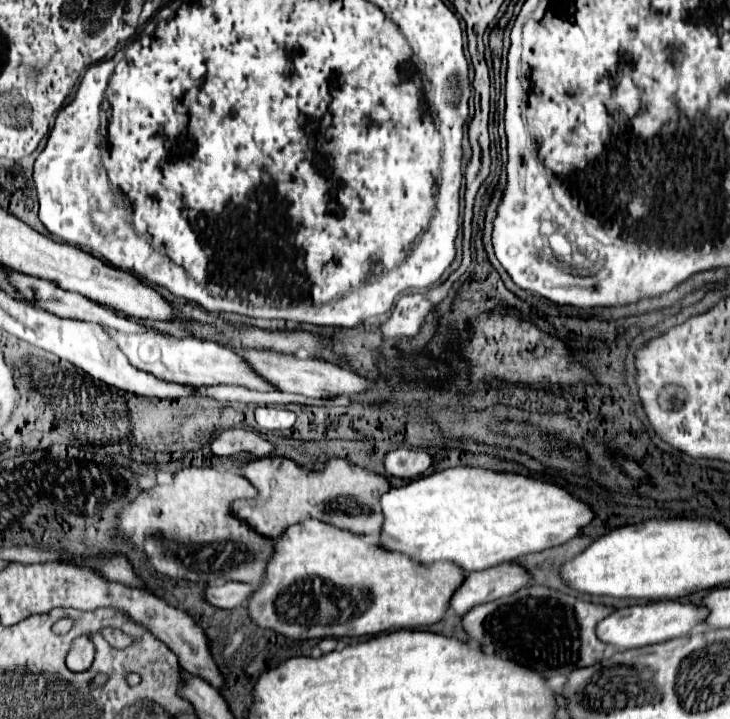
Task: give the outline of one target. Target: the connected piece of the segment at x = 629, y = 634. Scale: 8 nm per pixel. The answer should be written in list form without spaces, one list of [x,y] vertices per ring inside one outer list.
[[[653,601],[647,605],[625,607],[611,613],[597,625],[597,637],[617,649],[633,649],[633,647],[653,645],[653,643],[689,635],[691,629],[701,625],[707,615],[709,615],[709,609],[705,605],[681,603],[681,601]]]

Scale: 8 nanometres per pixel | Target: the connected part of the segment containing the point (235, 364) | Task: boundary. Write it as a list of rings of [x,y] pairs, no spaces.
[[[105,329],[105,333],[117,343],[117,347],[127,355],[129,363],[135,369],[147,371],[155,375],[161,381],[171,383],[189,383],[189,385],[219,385],[219,383],[235,383],[245,385],[249,389],[259,391],[273,391],[273,387],[267,381],[261,381],[257,373],[251,373],[249,365],[241,361],[239,357],[233,357],[233,353],[225,353],[215,343],[197,341],[197,339],[165,339],[157,333],[121,333],[115,329]]]

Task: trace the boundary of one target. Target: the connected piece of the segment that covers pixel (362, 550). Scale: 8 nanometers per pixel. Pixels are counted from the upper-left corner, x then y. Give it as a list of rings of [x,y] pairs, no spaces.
[[[309,519],[287,529],[275,539],[275,555],[271,557],[265,583],[249,601],[249,615],[259,627],[275,629],[293,639],[325,639],[325,637],[361,637],[377,635],[393,629],[415,629],[439,623],[449,611],[451,597],[461,587],[465,571],[451,561],[435,561],[421,565],[405,553],[383,549],[369,543],[363,535],[339,529],[325,521]]]

